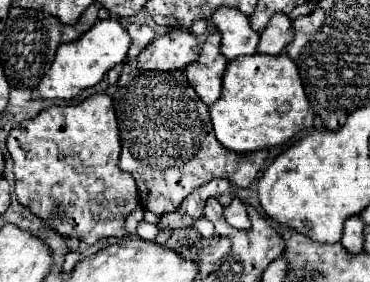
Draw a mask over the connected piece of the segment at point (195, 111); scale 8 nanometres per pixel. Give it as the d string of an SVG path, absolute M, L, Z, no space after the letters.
M124 64L112 98L114 98L120 140L122 140L120 168L134 176L138 194L140 194L140 204L158 216L178 210L182 200L192 190L200 188L202 184L210 180L226 178L236 188L248 188L262 170L262 162L258 158L260 152L254 152L254 154L252 152L242 152L242 154L230 152L216 140L208 106L198 98L194 88L186 82L186 76L182 70L146 72L146 70L138 70L134 64L132 66Z

